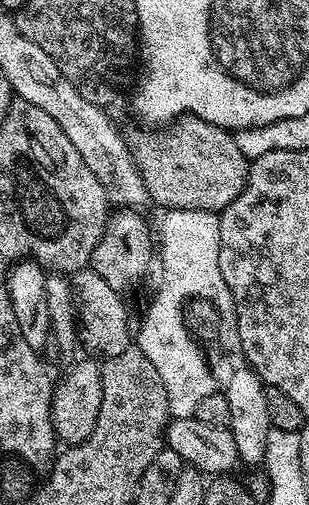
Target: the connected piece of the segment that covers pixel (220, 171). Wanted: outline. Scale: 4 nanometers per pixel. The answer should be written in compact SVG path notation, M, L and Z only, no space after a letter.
M182 116L160 132L145 133L149 134L132 139L133 162L150 199L154 203L157 201L161 208L199 208L220 212L232 204L239 192L243 192L250 159L239 152L239 144L230 131L202 118Z

